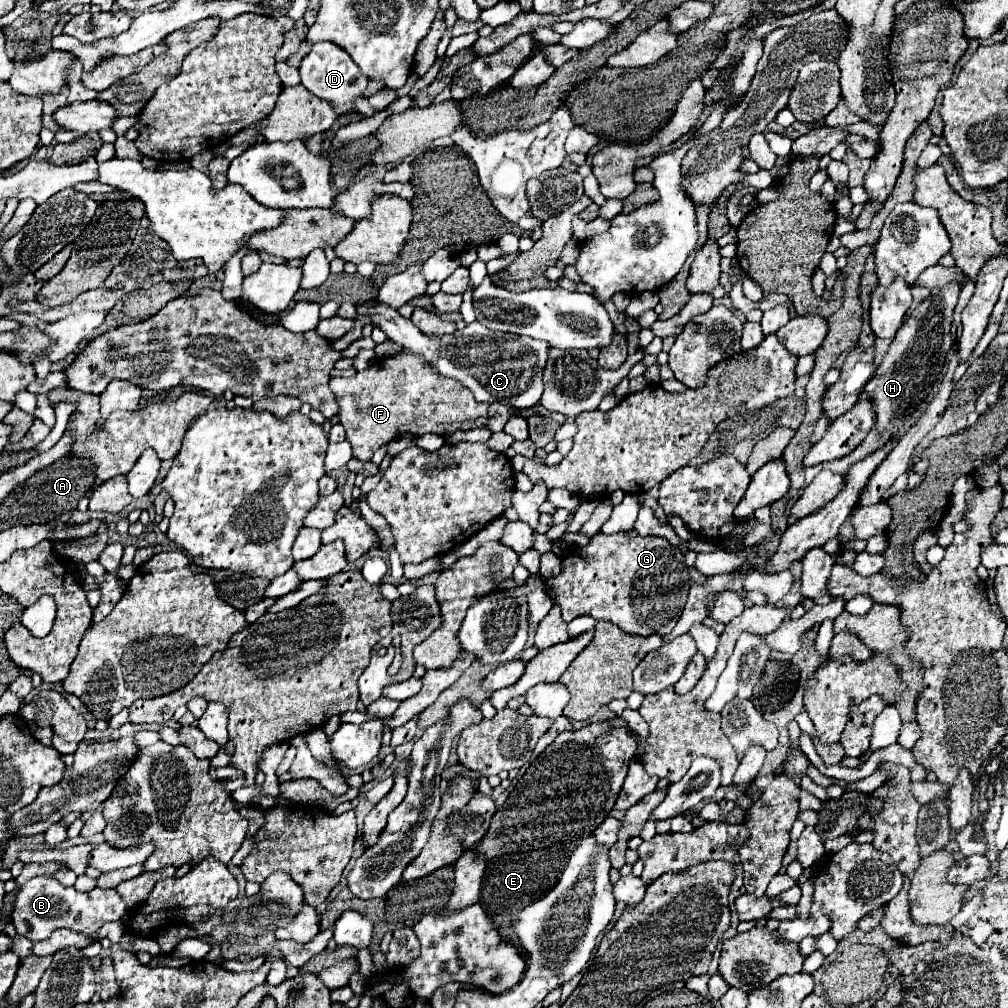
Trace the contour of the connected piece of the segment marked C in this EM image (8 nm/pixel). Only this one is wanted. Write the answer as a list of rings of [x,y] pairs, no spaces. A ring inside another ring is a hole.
[[[365,300],[359,302],[357,310],[363,316],[371,316],[373,322],[395,342],[399,344],[403,350],[419,356],[421,360],[425,360],[431,368],[437,370],[437,374],[445,376],[445,378],[453,378],[459,384],[463,384],[465,388],[469,388],[475,396],[477,402],[499,402],[499,404],[507,404],[507,406],[515,406],[515,408],[529,408],[539,404],[541,394],[543,394],[543,370],[549,358],[549,344],[543,340],[535,340],[529,336],[517,336],[517,334],[499,334],[499,332],[491,332],[487,328],[483,328],[479,322],[467,324],[461,330],[455,330],[453,334],[445,334],[445,336],[427,336],[423,334],[409,318],[399,316],[395,310],[387,310],[387,306],[377,306],[375,304],[375,314],[369,314]]]

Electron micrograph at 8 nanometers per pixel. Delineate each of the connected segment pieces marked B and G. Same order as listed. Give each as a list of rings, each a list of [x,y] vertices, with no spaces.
[[[35,876],[17,888],[13,902],[13,924],[17,934],[33,942],[49,938],[49,934],[57,928],[69,928],[93,936],[105,922],[119,920],[125,912],[127,906],[113,888],[111,890],[93,888],[89,892],[77,892],[75,888],[61,886],[55,878]]]
[[[597,532],[589,538],[585,546],[569,548],[561,556],[561,574],[545,580],[545,588],[555,606],[561,608],[563,622],[571,622],[577,616],[589,614],[595,620],[609,620],[617,624],[627,634],[659,634],[667,636],[683,612],[687,592],[689,592],[689,572],[683,560],[683,554],[677,546],[671,546],[669,540],[659,536],[639,536],[635,532],[603,534]]]

